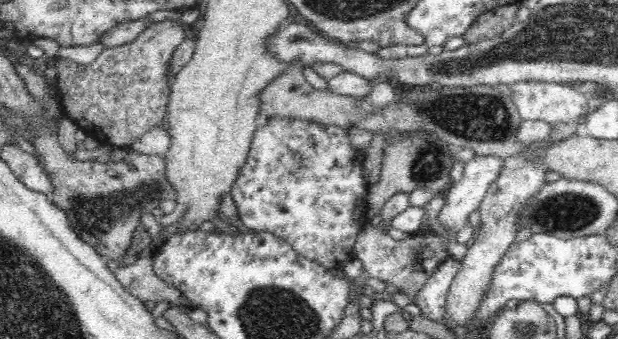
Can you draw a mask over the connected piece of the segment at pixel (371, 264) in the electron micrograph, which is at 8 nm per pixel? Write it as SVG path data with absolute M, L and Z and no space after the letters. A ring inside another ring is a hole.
M370 222L359 231L353 255L362 262L365 274L393 284L413 298L424 287L438 264L448 258L446 248L445 242L434 234L412 235L406 241L396 242L382 228L375 227L374 223Z

